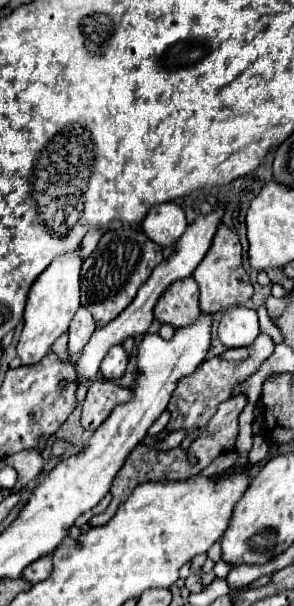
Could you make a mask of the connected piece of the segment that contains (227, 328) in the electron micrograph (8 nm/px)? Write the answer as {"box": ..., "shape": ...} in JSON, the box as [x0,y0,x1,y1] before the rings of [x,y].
{"box":[217,306,259,348],"shape":[[[247,306],[229,308],[217,328],[217,336],[225,348],[247,346],[255,340],[255,334],[259,334],[257,312]]]}

